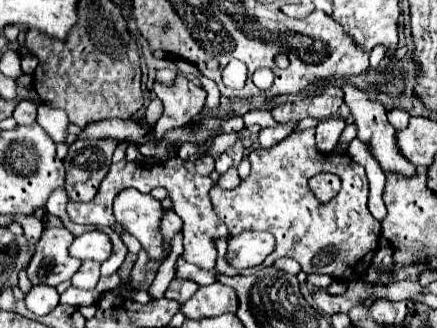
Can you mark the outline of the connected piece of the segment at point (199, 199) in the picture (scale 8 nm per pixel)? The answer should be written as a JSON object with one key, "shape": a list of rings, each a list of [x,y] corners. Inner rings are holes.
{"shape":[[[201,155],[201,159],[189,159],[189,161],[169,159],[161,165],[137,165],[137,161],[133,161],[133,163],[119,161],[109,167],[109,175],[105,175],[105,179],[101,181],[101,187],[99,187],[95,199],[91,199],[89,203],[69,201],[67,215],[71,217],[73,223],[91,225],[91,227],[103,227],[103,225],[111,227],[115,223],[111,203],[119,191],[123,191],[127,187],[135,187],[141,193],[149,193],[155,185],[161,185],[169,191],[169,197],[173,199],[173,209],[183,219],[183,247],[185,247],[183,259],[187,263],[199,265],[203,269],[213,269],[215,261],[217,261],[215,241],[223,235],[229,235],[225,231],[227,229],[225,223],[221,223],[221,219],[215,215],[211,199],[209,199],[209,191],[211,191],[211,187],[215,187],[215,181],[209,177],[213,169],[215,169],[215,163],[213,163],[211,155]]]}

